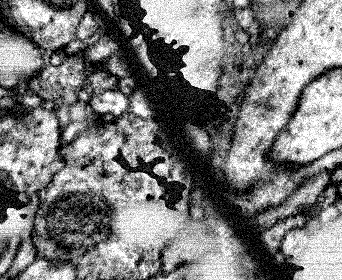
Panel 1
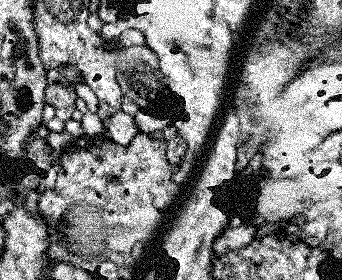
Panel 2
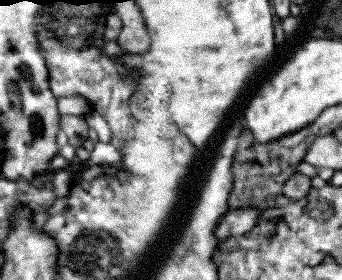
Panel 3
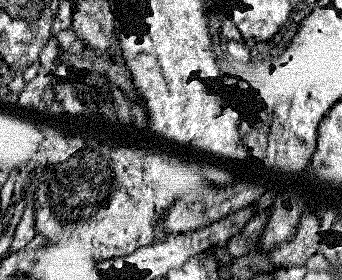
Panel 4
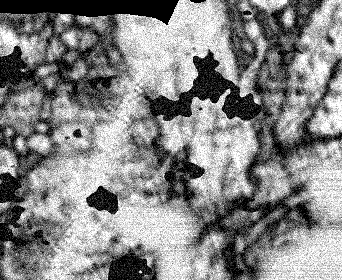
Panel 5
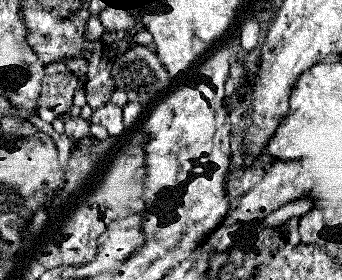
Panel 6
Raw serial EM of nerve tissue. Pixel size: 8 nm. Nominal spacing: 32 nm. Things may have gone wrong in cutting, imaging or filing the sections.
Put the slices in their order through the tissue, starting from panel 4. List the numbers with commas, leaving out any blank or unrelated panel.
4, 1, 5, 6, 2, 3

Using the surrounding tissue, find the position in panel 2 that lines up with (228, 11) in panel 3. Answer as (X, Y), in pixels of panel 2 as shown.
(220, 10)

